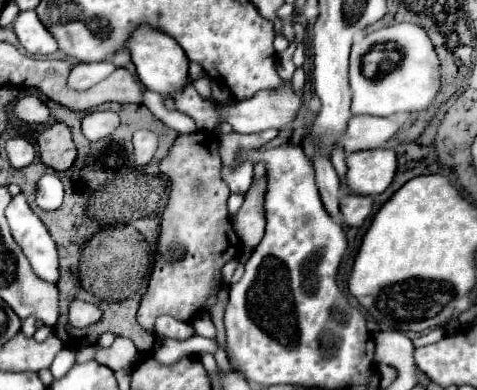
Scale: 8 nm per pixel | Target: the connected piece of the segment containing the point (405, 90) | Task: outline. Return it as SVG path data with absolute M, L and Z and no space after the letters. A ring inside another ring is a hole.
M401 23L401 25L393 25L393 27L373 31L367 37L363 37L351 49L349 83L351 83L351 113L353 115L389 117L389 115L401 113L401 111L423 111L423 109L427 109L439 91L439 59L437 59L437 53L433 49L425 29L419 25ZM377 51L379 51L381 59L379 59L379 63L375 61L375 71L367 73L369 55L377 53Z

